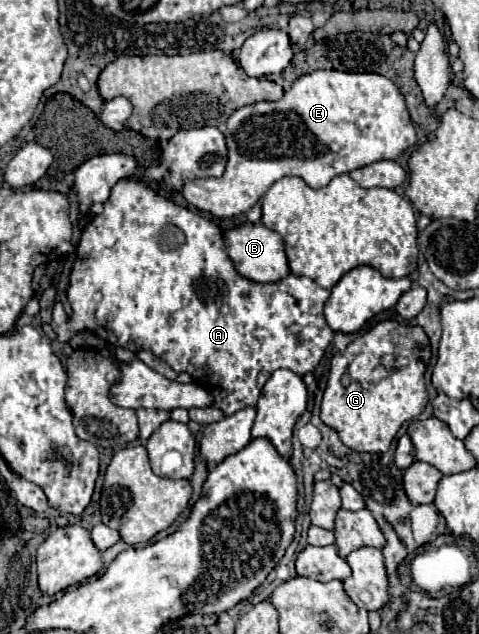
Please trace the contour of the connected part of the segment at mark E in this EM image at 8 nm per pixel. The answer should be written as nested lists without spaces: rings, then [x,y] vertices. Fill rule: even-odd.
[[[314,70],[310,74],[304,74],[300,78],[296,78],[290,86],[290,90],[284,92],[284,96],[278,100],[278,102],[254,102],[254,104],[248,104],[248,106],[242,106],[238,108],[228,120],[226,120],[226,130],[224,130],[224,138],[226,138],[226,146],[228,146],[228,162],[226,162],[226,170],[220,178],[208,178],[200,184],[200,180],[190,180],[184,184],[184,190],[182,190],[182,196],[188,204],[196,206],[198,210],[202,212],[210,212],[212,216],[216,218],[232,218],[232,216],[240,216],[244,214],[246,210],[250,210],[264,194],[266,190],[280,178],[284,176],[298,176],[302,178],[310,188],[322,188],[326,186],[334,176],[338,174],[346,174],[346,172],[352,172],[354,168],[360,168],[360,166],[366,166],[366,164],[372,164],[372,162],[378,162],[378,160],[396,160],[406,148],[410,148],[414,142],[416,142],[416,130],[414,130],[414,124],[410,120],[410,114],[406,110],[406,104],[404,104],[404,96],[400,94],[400,90],[396,88],[396,84],[382,76],[382,74],[372,74],[372,72],[340,72],[340,70]]]

